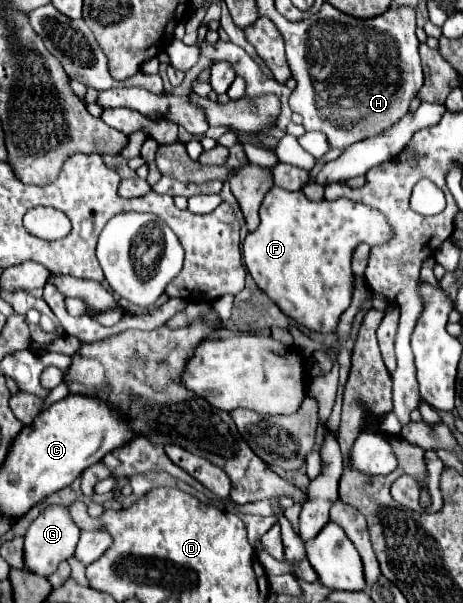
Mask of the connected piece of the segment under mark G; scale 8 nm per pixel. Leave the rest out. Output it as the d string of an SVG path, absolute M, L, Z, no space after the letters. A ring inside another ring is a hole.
M48 505L30 525L26 537L24 537L24 557L26 557L26 569L36 571L40 575L50 575L56 571L58 563L64 559L70 559L74 555L76 543L80 539L80 529L74 523L74 519L68 513L68 507L64 505Z

